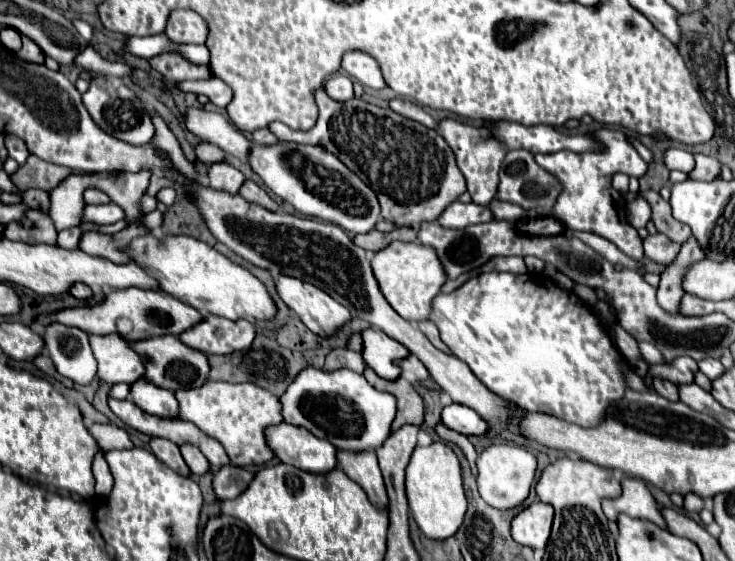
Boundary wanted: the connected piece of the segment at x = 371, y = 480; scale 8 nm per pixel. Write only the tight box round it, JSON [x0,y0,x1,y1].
[337,450,387,508]

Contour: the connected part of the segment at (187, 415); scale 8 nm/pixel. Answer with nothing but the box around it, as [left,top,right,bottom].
[177,380,283,466]

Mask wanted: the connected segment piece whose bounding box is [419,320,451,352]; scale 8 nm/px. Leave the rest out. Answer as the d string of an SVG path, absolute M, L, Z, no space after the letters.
M423 320L423 322L419 322L419 330L435 344L435 348L439 348L439 350L443 350L443 352L451 352L443 342L441 342L441 338L439 338L439 330L437 330L437 326L431 322L431 320Z

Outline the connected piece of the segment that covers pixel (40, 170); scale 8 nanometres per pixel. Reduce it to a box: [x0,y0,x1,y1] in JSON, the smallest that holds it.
[11,156,85,190]

